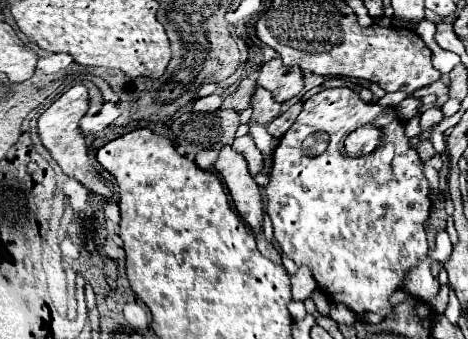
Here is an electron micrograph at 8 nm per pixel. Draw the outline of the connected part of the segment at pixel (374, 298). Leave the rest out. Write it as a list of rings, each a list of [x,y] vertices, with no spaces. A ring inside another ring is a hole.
[[[339,87],[339,89],[325,89],[313,97],[309,97],[305,103],[303,103],[303,111],[299,113],[299,117],[295,119],[295,123],[289,127],[289,131],[281,137],[275,153],[273,153],[273,169],[271,169],[271,181],[265,189],[265,195],[267,195],[267,211],[271,213],[271,221],[273,221],[273,235],[275,235],[275,241],[279,243],[281,251],[291,257],[299,267],[305,265],[311,269],[319,289],[335,303],[343,303],[345,307],[349,307],[353,313],[365,313],[365,311],[373,311],[373,313],[379,313],[383,317],[387,317],[393,307],[389,305],[389,295],[395,293],[405,277],[405,273],[415,267],[421,257],[427,253],[427,239],[425,239],[425,221],[429,217],[429,209],[431,209],[431,199],[429,199],[429,185],[427,185],[427,179],[423,175],[423,167],[421,167],[421,161],[419,161],[419,155],[415,153],[415,149],[411,147],[409,143],[409,137],[405,135],[405,129],[403,129],[403,121],[397,117],[397,111],[393,107],[381,107],[379,103],[365,103],[359,99],[359,95],[347,87]],[[363,125],[373,125],[377,129],[381,129],[381,145],[365,155],[365,157],[359,157],[359,159],[351,159],[347,157],[345,149],[343,149],[343,141],[345,137],[363,127]]]

